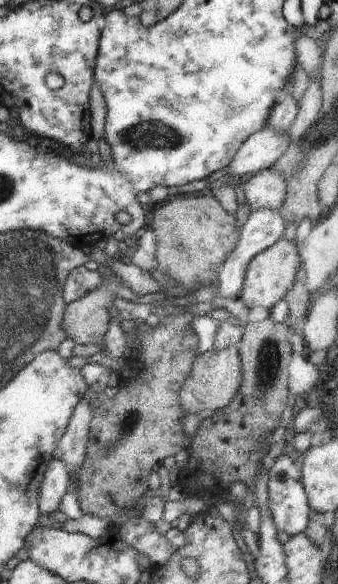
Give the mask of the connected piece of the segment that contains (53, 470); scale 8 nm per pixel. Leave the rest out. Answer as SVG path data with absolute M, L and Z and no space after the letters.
M53 458L39 486L40 514L53 514L60 510L62 498L70 487L68 467L61 460Z

